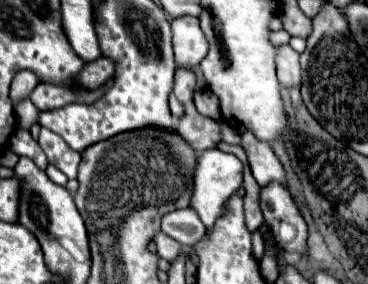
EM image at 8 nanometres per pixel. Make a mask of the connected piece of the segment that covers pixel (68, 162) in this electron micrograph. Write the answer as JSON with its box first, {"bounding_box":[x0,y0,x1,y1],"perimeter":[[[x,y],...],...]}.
{"bounding_box":[38,128,80,178],"perimeter":[[[48,128],[40,130],[38,142],[48,156],[48,162],[54,164],[60,172],[64,172],[68,178],[76,178],[78,164],[80,164],[80,152],[72,150],[58,134],[54,134]]]}

